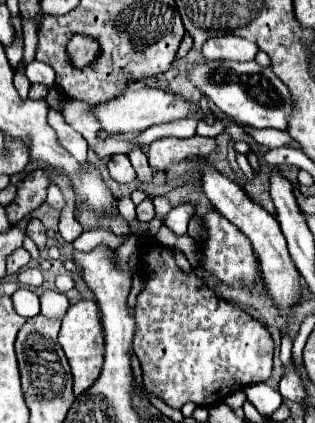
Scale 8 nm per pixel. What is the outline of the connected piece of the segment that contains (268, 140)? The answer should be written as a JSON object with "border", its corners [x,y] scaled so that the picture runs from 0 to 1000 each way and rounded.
{"border":[[[759,293],[810,336],[848,345],[848,350],[873,350],[873,345],[917,345],[924,340],[924,322],[911,312],[892,307],[816,307],[797,298]]]}

